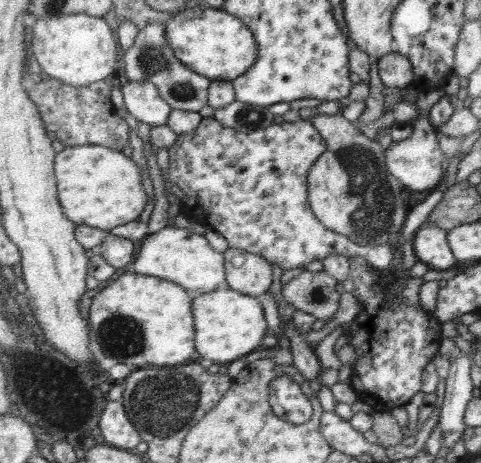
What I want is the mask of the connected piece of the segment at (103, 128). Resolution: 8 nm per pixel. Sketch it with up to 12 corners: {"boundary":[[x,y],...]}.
{"boundary":[[105,80],[28,91],[46,130],[66,148],[122,152],[130,127]]}

